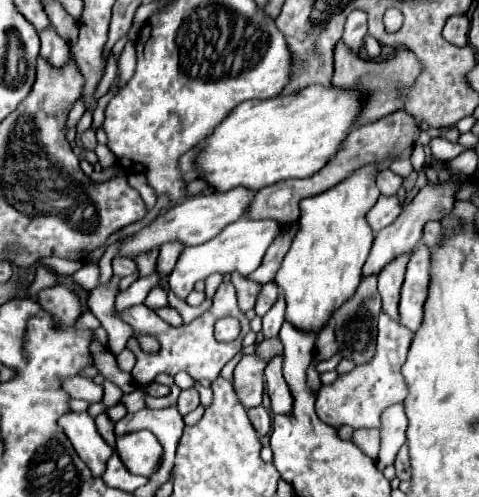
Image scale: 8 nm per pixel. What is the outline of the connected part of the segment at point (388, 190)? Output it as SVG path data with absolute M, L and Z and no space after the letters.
M384 170L384 172L380 172L380 174L378 174L376 184L378 184L378 188L380 188L380 192L382 192L382 194L392 196L392 194L396 194L396 192L398 192L398 188L402 186L402 178L400 178L398 174L394 174L392 170Z

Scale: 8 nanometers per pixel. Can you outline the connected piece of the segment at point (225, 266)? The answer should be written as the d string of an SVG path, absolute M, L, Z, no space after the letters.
M240 218L236 220L232 226L226 226L216 238L212 238L212 242L204 242L200 246L192 246L192 248L184 248L176 268L172 270L168 284L170 290L180 298L186 300L186 296L194 290L194 284L198 280L206 280L210 274L214 272L222 272L222 274L244 274L248 276L252 270L256 270L268 250L268 246L274 242L276 234L280 232L280 224L274 220L248 220L248 218Z

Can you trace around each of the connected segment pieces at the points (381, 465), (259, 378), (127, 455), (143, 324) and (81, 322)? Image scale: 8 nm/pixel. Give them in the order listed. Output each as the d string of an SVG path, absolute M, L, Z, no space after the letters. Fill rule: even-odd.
M394 404L384 410L380 418L380 454L376 460L376 468L384 470L390 466L400 450L400 446L406 442L406 414L402 404Z
M248 354L238 362L232 384L244 408L254 408L262 404L264 368L264 360L260 360L256 354Z
M148 430L130 432L116 438L116 452L124 466L138 476L150 476L162 460L162 446Z
M222 282L222 284L218 286L218 290L216 290L216 294L214 294L214 304L212 304L212 308L210 308L208 312L204 312L200 318L196 318L194 322L190 322L190 324L186 324L186 326L182 326L182 328L170 326L170 324L164 322L160 316L156 316L154 310L146 308L144 304L132 306L132 308L120 312L118 316L120 316L124 322L128 322L128 324L136 330L136 334L152 336L152 338L156 338L158 344L160 344L160 350L154 352L154 354L150 354L150 352L144 352L144 350L140 348L140 342L138 342L136 336L132 336L132 338L128 340L128 348L130 348L130 350L136 354L136 358L138 358L138 360L136 360L136 366L134 366L134 380L136 380L138 384L152 382L154 376L160 374L160 372L166 372L166 374L172 374L172 376L174 376L174 374L180 372L180 370L188 372L194 380L208 378L208 380L212 382L212 380L216 380L216 378L220 376L220 370L224 368L224 364L226 364L228 360L232 360L232 358L240 352L240 348L242 348L242 338L244 338L244 336L248 334L248 330L250 330L250 326L248 326L250 322L246 320L246 316L244 316L244 314L238 310L238 306L236 306L236 290L234 290L234 286L232 286L230 282ZM224 316L238 318L238 320L240 320L240 326L242 326L240 336L238 336L236 340L232 340L232 342L218 342L218 340L214 338L214 322L216 322L218 318L224 318Z
M90 311L84 312L76 321L76 328L86 328L94 331L99 326L100 322Z

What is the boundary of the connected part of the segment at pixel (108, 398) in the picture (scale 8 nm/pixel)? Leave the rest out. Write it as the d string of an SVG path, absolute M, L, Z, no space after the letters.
M106 380L102 386L104 386L104 400L102 400L102 402L106 402L106 408L112 408L114 404L118 404L118 402L122 400L124 394L122 394L120 388L116 388L112 382Z

